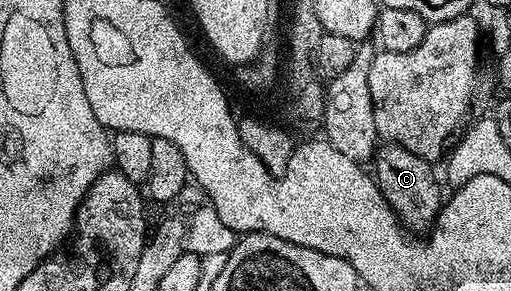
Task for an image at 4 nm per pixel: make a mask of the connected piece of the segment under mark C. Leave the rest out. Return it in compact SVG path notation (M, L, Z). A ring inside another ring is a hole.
M388 142L378 147L371 161L371 175L377 181L383 198L391 206L397 219L413 234L428 233L443 207L443 184L438 173L437 176L433 173L433 168L434 165L419 158L419 154L411 154L411 150Z

